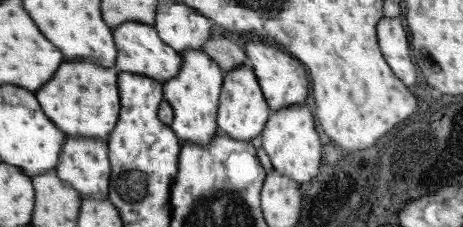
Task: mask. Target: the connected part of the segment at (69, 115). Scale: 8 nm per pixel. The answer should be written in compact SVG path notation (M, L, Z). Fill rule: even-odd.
M71 61L61 63L51 81L34 91L41 113L65 136L84 139L107 139L108 133L116 124L119 114L116 69L99 67L91 61Z

